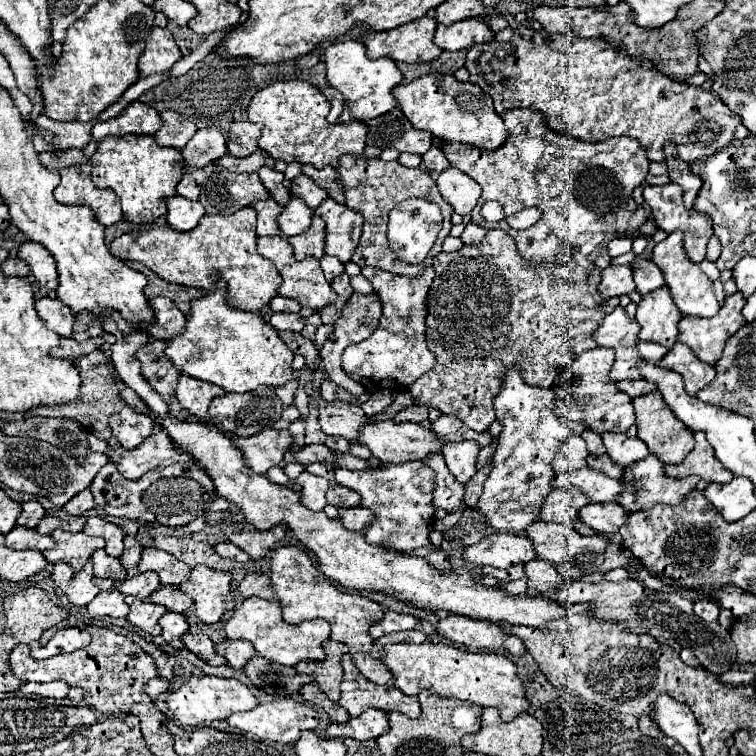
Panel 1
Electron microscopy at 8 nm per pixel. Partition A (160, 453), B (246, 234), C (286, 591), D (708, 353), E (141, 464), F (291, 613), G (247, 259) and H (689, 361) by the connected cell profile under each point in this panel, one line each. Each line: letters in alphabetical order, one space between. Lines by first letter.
A E
B G
C F
D
H

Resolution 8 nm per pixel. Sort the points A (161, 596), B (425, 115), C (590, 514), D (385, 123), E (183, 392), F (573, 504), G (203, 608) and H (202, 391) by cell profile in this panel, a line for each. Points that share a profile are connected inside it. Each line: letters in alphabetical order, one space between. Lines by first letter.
A
B
C
D
E H
F
G

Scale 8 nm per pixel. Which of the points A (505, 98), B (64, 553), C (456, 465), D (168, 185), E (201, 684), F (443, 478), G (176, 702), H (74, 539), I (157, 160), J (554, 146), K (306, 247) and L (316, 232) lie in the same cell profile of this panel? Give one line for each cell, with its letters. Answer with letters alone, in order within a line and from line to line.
A
B H
C
D I
E G
F
J
K L

